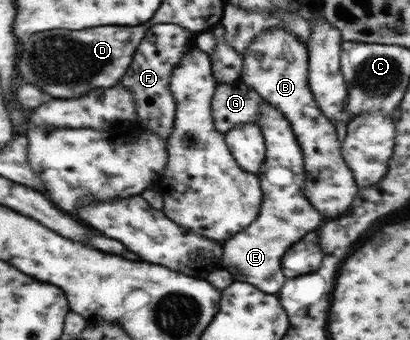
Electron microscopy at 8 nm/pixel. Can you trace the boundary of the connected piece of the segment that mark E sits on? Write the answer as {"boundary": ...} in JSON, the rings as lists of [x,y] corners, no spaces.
{"boundary":[[[264,101],[261,120],[257,125],[263,133],[266,148],[265,162],[257,175],[263,190],[261,212],[249,228],[225,242],[221,264],[229,270],[235,282],[249,282],[261,292],[276,295],[288,279],[282,271],[281,256],[295,244],[295,240],[301,240],[307,232],[315,230],[321,224],[323,216],[305,198],[307,174],[303,168],[303,153],[289,120]]]}

